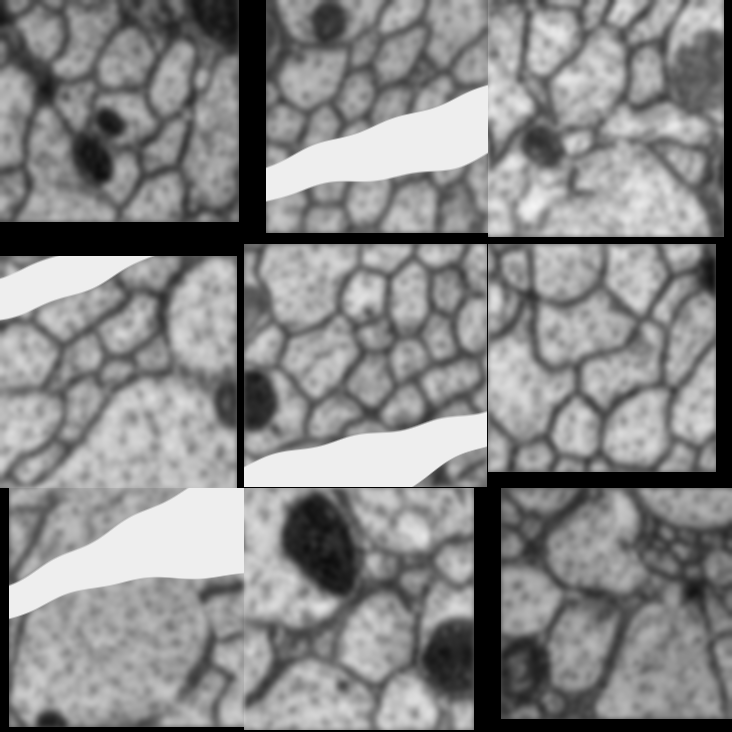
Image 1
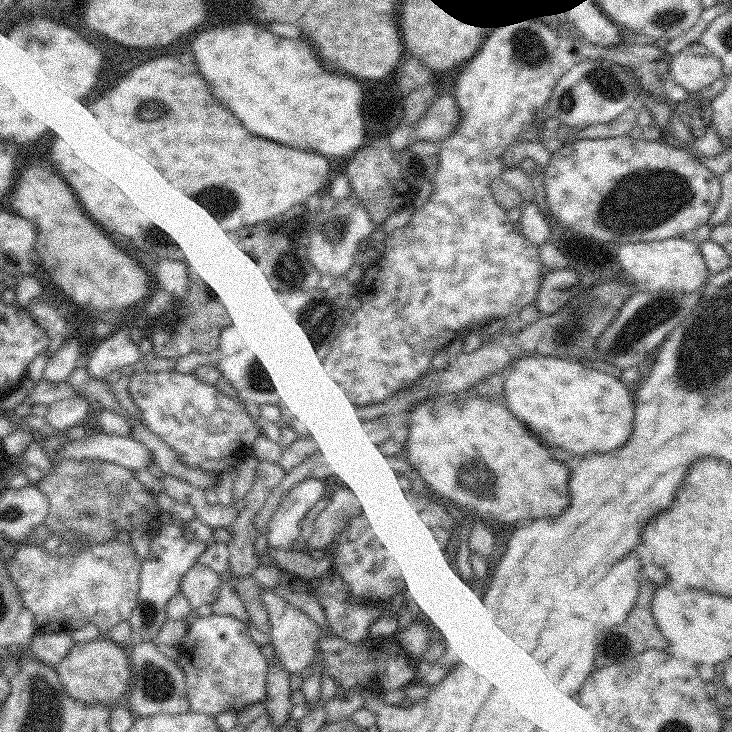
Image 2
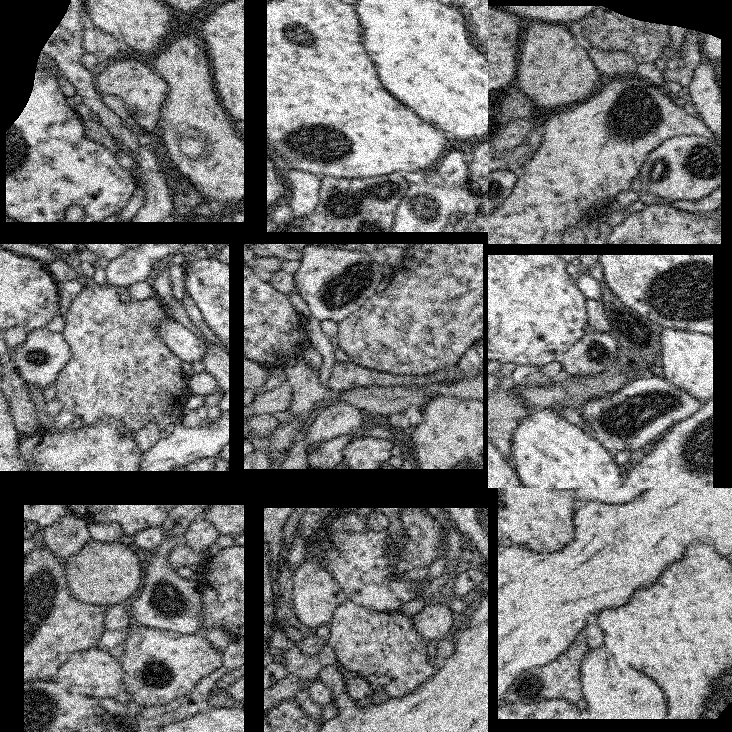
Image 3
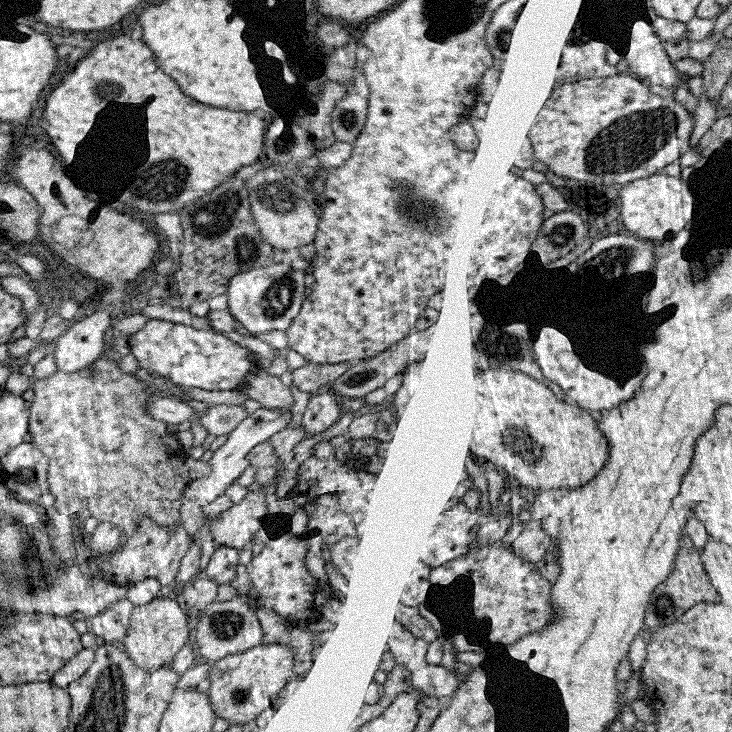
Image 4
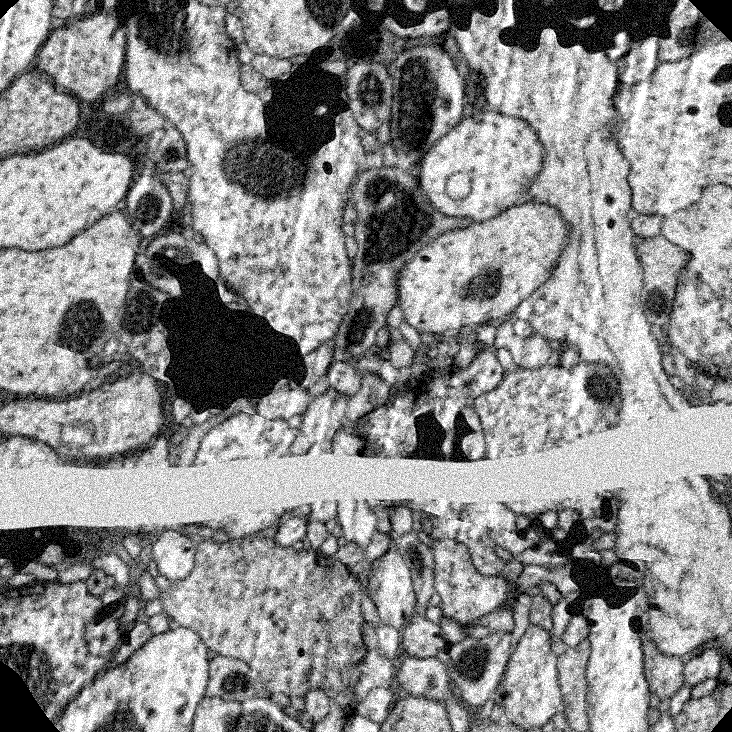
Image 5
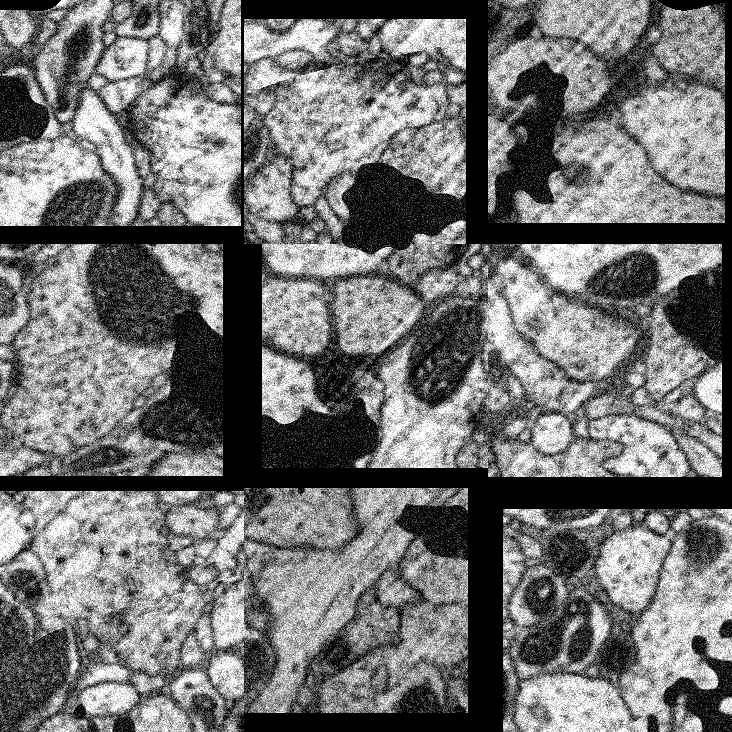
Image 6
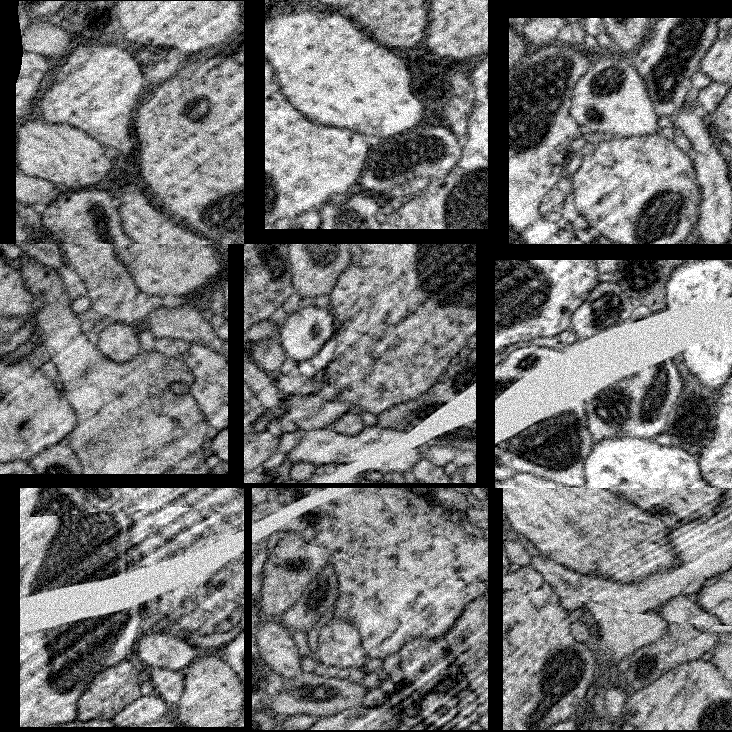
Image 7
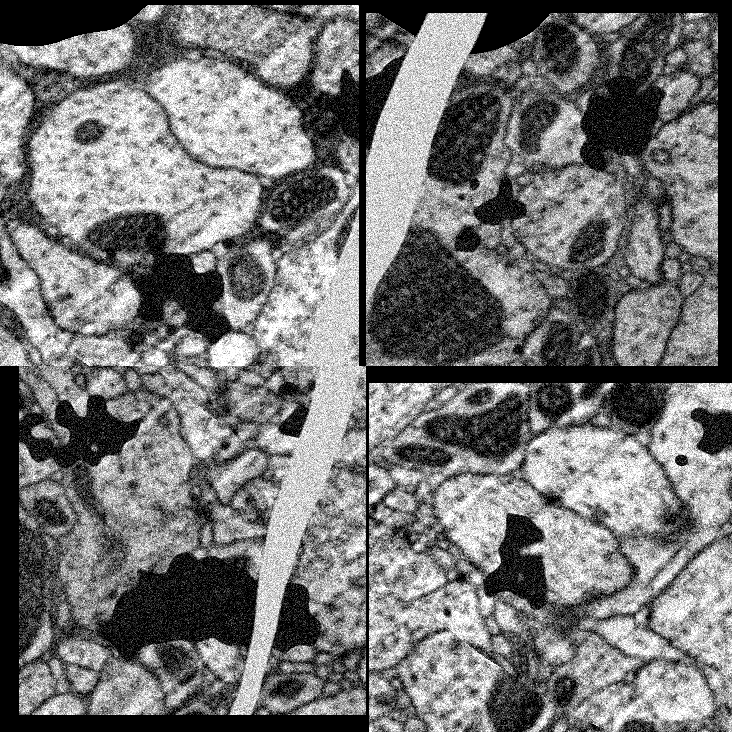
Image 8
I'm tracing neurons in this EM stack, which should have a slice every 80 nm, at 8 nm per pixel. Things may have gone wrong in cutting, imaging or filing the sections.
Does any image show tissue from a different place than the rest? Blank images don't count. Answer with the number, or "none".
1

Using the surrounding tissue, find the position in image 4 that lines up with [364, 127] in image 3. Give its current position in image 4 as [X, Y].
[189, 142]

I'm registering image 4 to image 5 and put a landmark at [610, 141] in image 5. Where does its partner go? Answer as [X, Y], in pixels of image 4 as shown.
[697, 444]

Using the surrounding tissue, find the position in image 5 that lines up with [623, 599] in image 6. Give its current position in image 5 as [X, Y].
[439, 36]

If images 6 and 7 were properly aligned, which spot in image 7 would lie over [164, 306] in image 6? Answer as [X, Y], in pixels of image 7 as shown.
[508, 283]

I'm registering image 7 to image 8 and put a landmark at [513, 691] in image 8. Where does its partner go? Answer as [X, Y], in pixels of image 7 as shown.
[561, 650]

